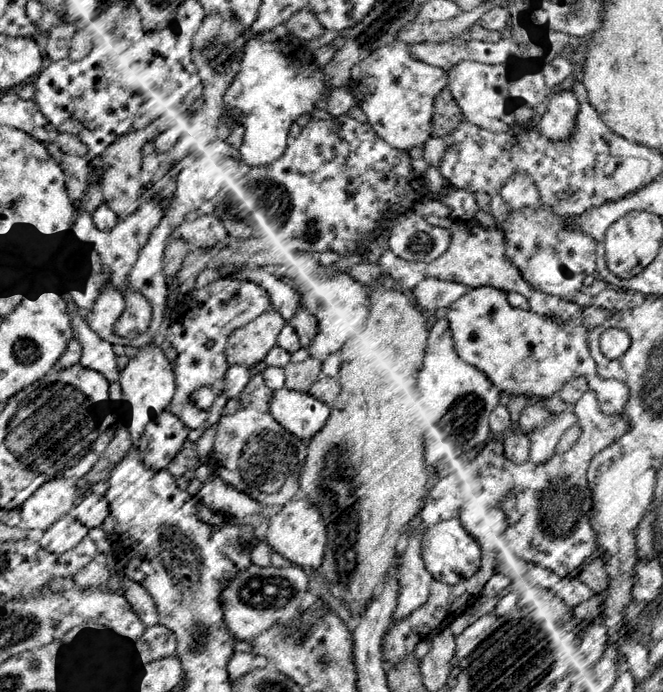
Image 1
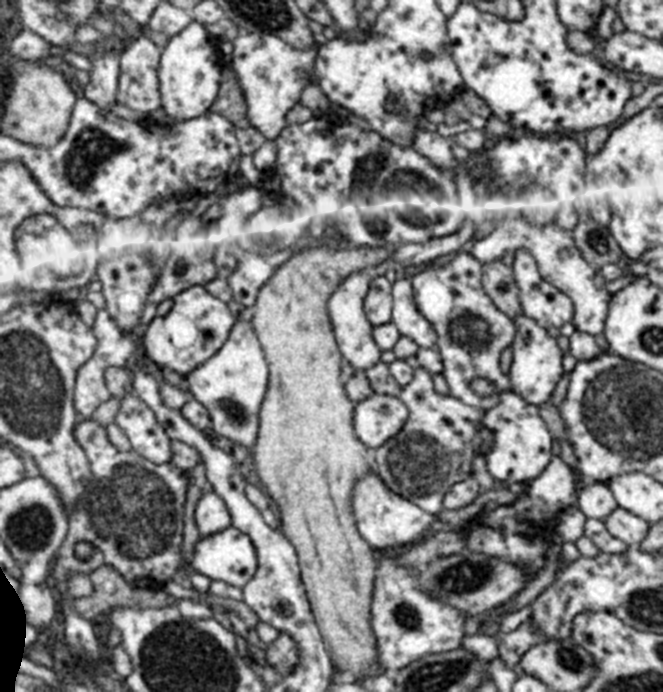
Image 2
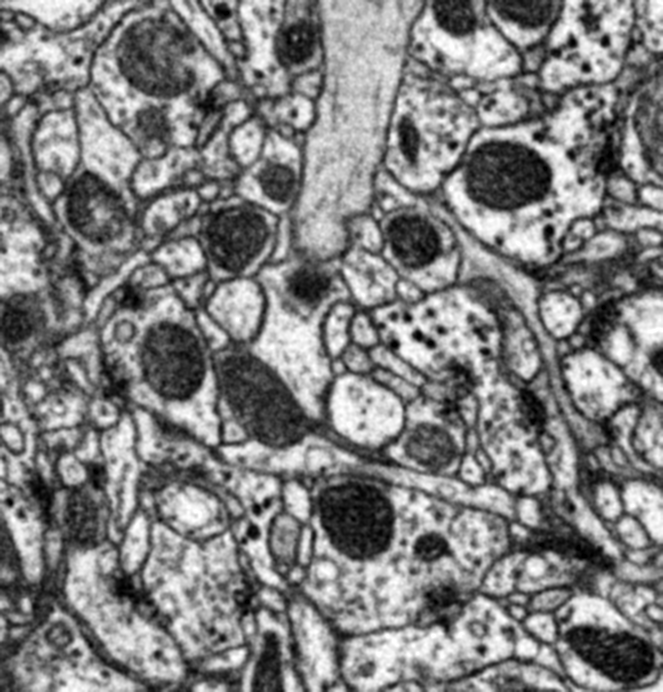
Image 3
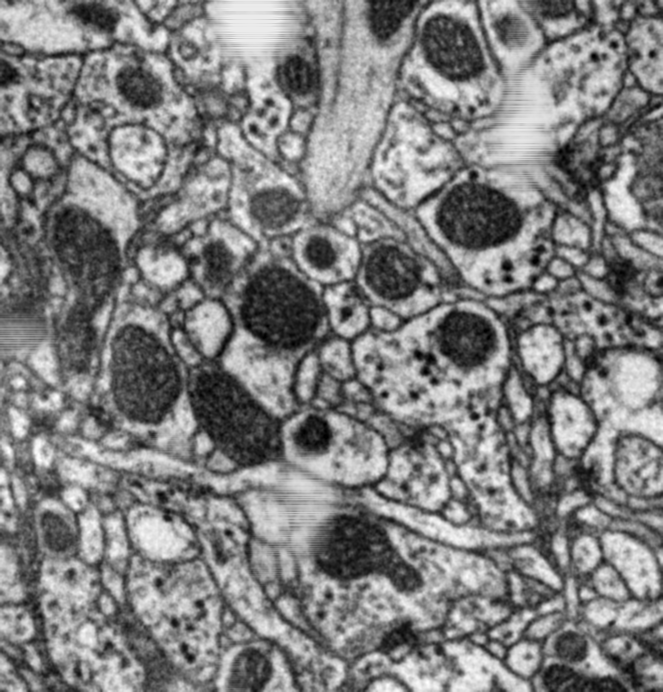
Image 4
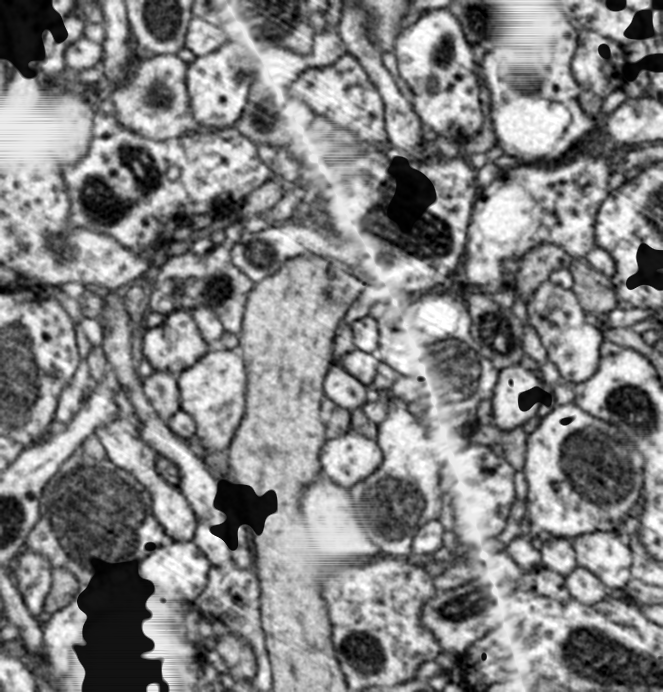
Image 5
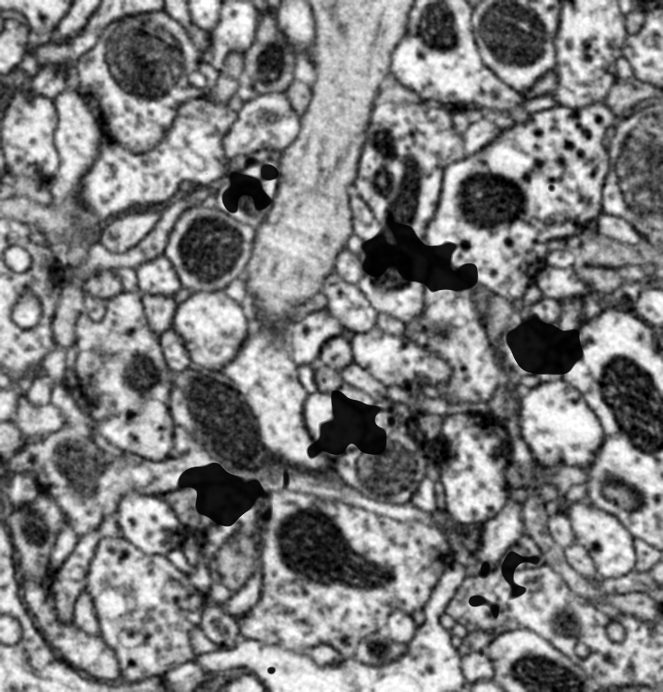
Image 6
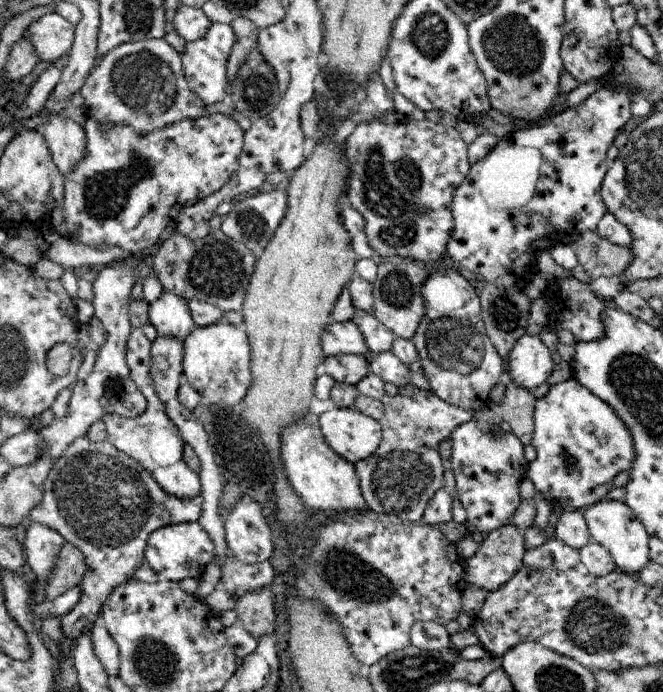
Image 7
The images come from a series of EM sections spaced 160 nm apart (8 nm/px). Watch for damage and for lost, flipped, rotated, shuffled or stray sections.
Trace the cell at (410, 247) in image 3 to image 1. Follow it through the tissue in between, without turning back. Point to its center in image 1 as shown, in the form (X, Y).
(247, 345)

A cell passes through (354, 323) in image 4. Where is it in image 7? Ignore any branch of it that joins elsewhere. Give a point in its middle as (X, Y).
(380, 339)

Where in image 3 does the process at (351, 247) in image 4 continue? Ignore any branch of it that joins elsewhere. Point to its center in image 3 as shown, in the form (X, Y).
(364, 231)

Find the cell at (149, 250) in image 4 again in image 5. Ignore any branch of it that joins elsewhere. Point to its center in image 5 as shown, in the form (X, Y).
(176, 345)

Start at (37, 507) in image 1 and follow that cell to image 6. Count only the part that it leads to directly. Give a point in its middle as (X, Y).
(608, 541)

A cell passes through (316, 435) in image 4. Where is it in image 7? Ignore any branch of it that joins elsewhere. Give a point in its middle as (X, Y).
(356, 436)

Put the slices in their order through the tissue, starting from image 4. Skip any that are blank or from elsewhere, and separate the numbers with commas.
4, 3, 6, 7, 5, 2, 1

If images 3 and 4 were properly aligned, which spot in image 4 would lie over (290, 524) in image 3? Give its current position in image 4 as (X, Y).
(265, 557)

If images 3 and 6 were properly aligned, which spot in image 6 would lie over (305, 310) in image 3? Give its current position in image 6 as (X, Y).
(274, 323)

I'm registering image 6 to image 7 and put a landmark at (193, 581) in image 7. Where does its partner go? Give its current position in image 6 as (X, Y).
(171, 557)

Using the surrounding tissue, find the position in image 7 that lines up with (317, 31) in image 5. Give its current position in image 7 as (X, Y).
(302, 13)

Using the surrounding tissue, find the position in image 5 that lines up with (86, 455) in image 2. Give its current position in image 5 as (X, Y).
(58, 458)

